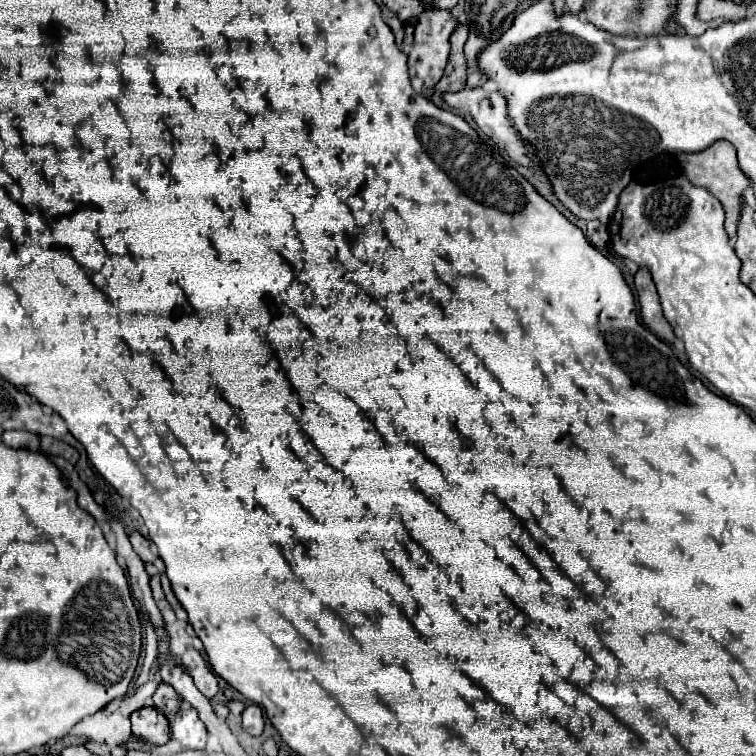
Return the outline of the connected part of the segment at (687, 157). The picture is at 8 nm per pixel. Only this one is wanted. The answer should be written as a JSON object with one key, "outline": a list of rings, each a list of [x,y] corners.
{"outline":[[[723,140],[723,142],[715,142],[713,146],[709,146],[703,152],[681,154],[679,160],[681,160],[683,172],[687,174],[687,178],[695,186],[703,186],[703,188],[711,190],[711,194],[723,204],[723,208],[725,208],[725,230],[729,236],[737,236],[737,224],[741,218],[741,208],[743,208],[743,192],[749,186],[749,182],[747,182],[747,176],[737,166],[735,148]]]}

